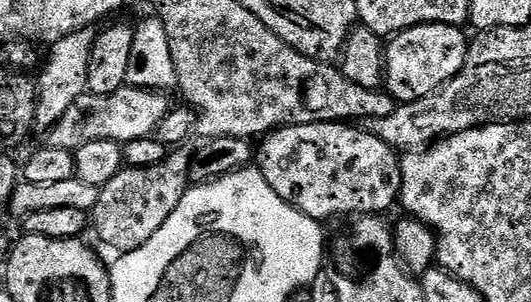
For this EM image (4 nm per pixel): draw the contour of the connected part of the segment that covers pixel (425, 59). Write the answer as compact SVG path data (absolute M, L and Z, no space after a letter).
M425 23L393 36L386 48L386 81L387 91L401 104L411 103L430 96L452 77L464 69L470 55L471 44L466 43L466 35L461 26L453 27L447 23Z

